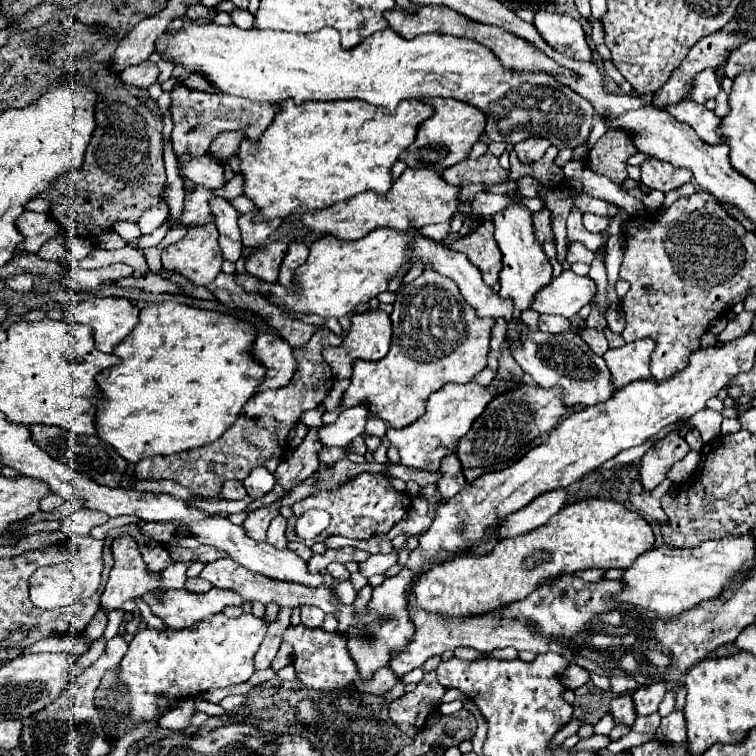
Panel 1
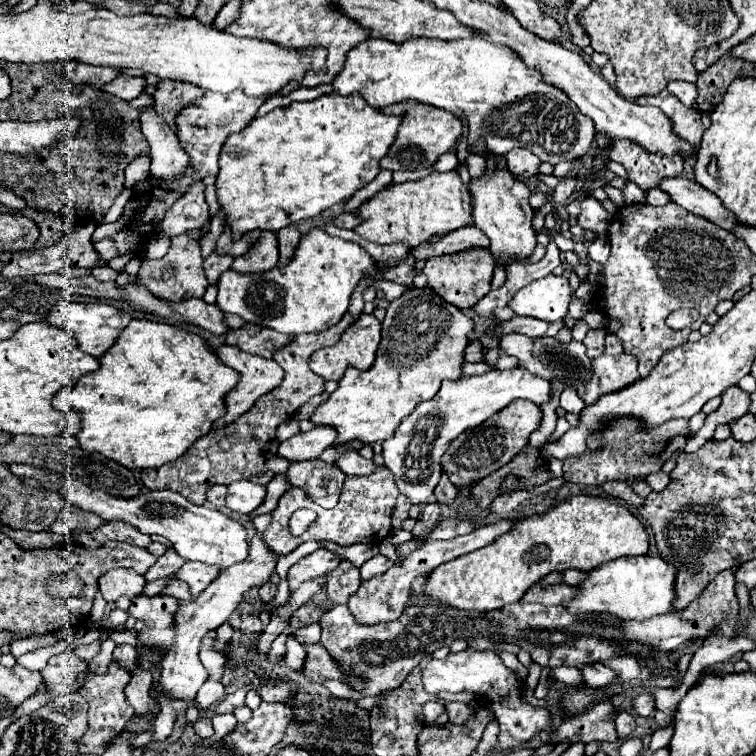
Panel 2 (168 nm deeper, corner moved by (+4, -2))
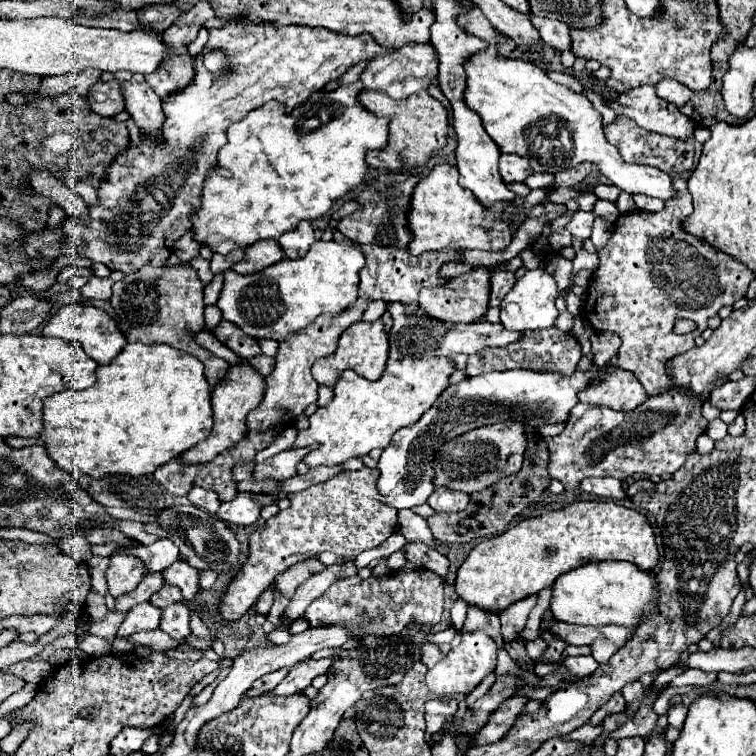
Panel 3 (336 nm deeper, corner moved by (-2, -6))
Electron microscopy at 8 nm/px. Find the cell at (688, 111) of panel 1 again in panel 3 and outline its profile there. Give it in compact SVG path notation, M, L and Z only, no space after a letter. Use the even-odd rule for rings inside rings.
M653 86L631 88L629 92L609 98L607 106L613 108L615 114L629 116L649 132L673 136L679 140L689 140L693 136L693 120L681 114L675 104L661 100Z

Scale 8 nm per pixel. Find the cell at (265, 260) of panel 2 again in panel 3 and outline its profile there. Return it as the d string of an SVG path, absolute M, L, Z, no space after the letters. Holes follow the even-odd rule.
M259 240L257 244L251 244L245 250L245 258L233 266L237 274L253 274L261 272L269 264L281 262L285 258L281 246L275 240Z

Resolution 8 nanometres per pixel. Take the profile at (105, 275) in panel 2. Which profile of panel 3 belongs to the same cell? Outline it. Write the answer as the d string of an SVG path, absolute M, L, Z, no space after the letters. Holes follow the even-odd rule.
M93 276L81 288L81 294L87 300L109 300L111 298L111 286L113 286L111 278L97 278L97 276Z

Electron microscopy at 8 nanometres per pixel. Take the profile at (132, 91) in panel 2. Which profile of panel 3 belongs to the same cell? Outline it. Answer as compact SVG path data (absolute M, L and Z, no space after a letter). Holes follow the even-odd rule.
M119 80L93 84L93 88L89 88L89 92L87 92L87 102L89 102L91 110L99 116L115 116L125 110Z

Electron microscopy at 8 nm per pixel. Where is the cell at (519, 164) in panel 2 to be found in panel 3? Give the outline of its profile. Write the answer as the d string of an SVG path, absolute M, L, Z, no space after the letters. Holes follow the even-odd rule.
M501 154L499 172L505 182L523 182L527 176L533 174L529 160L515 154Z

